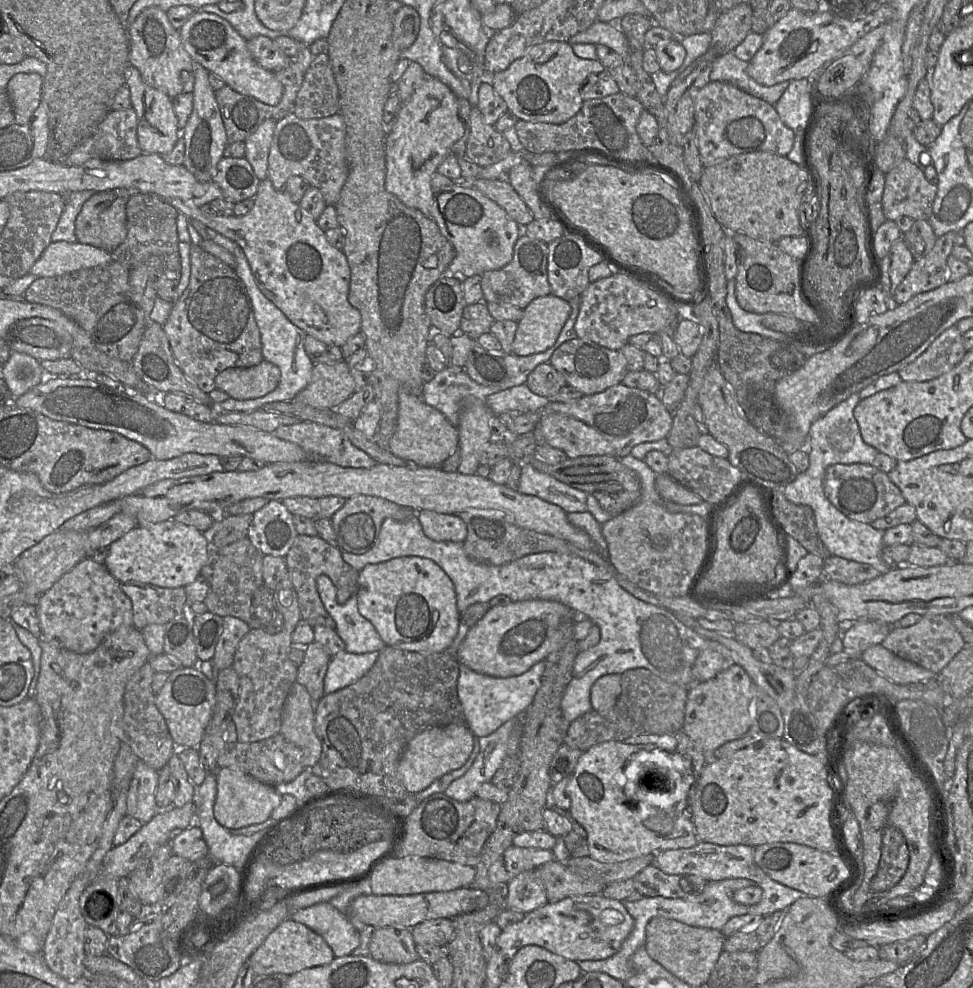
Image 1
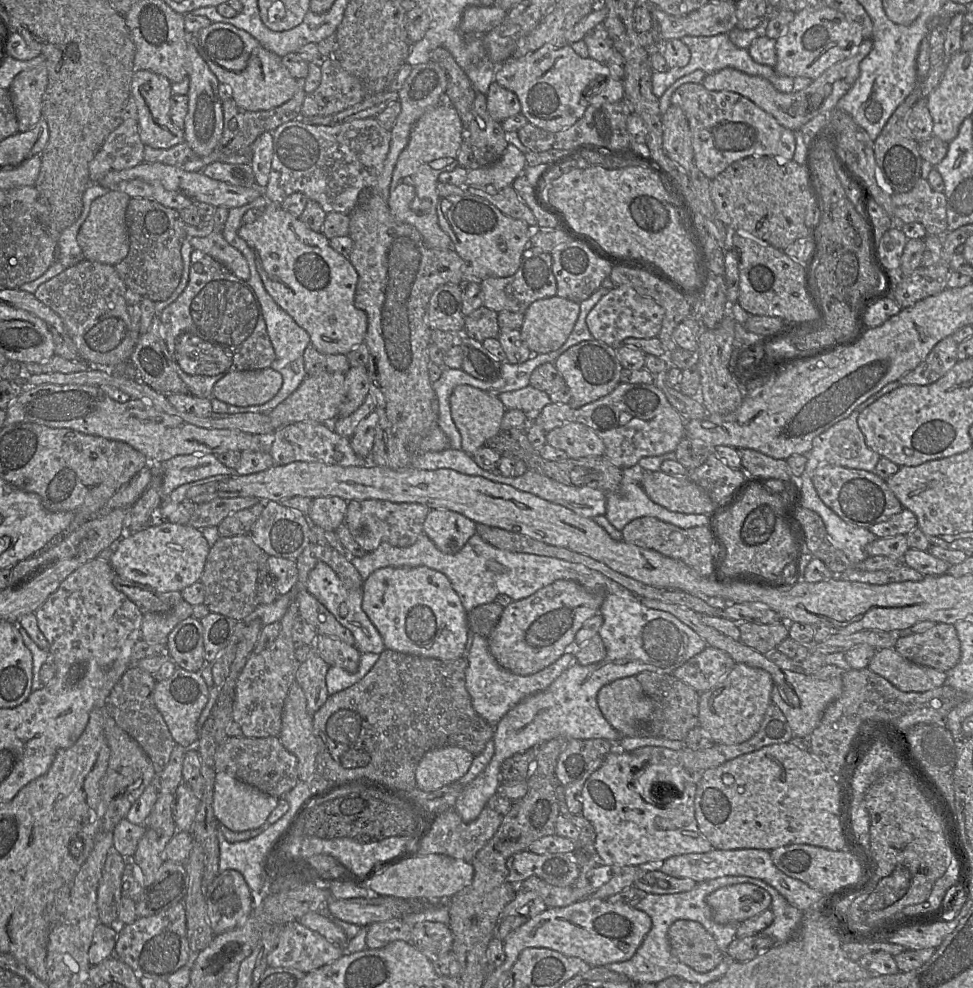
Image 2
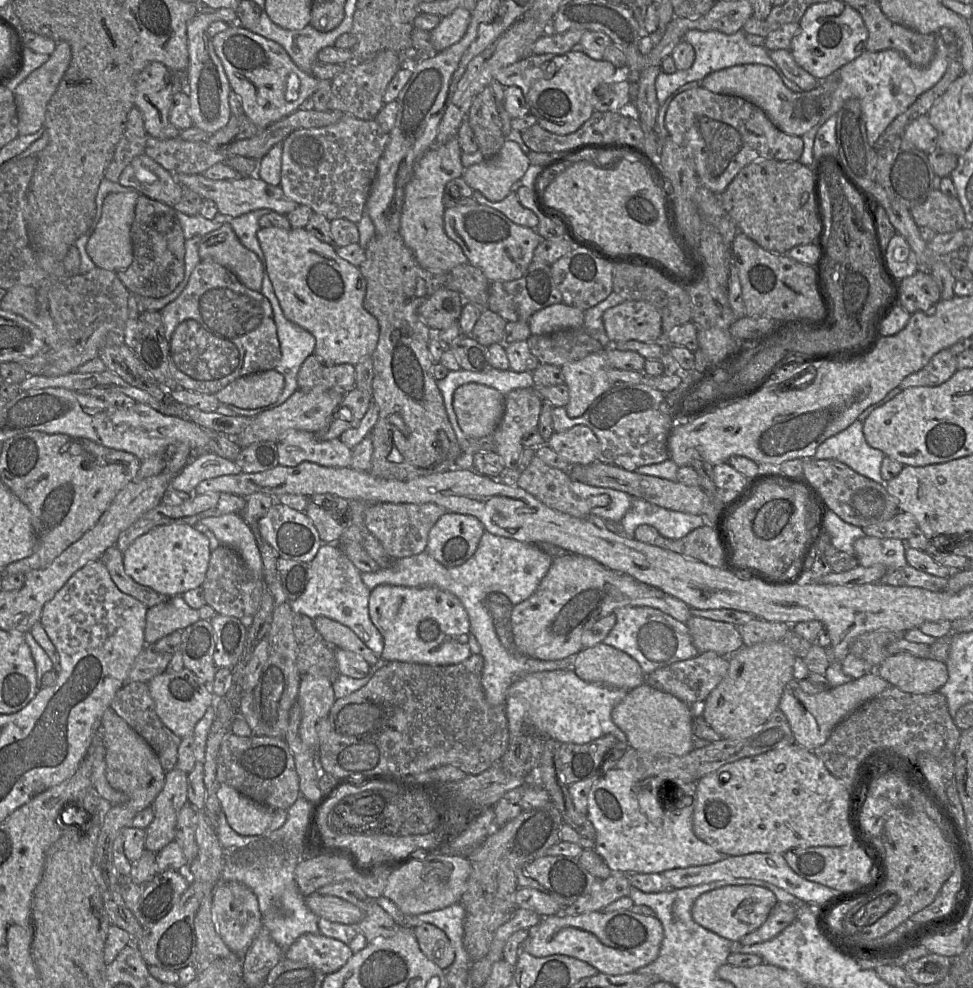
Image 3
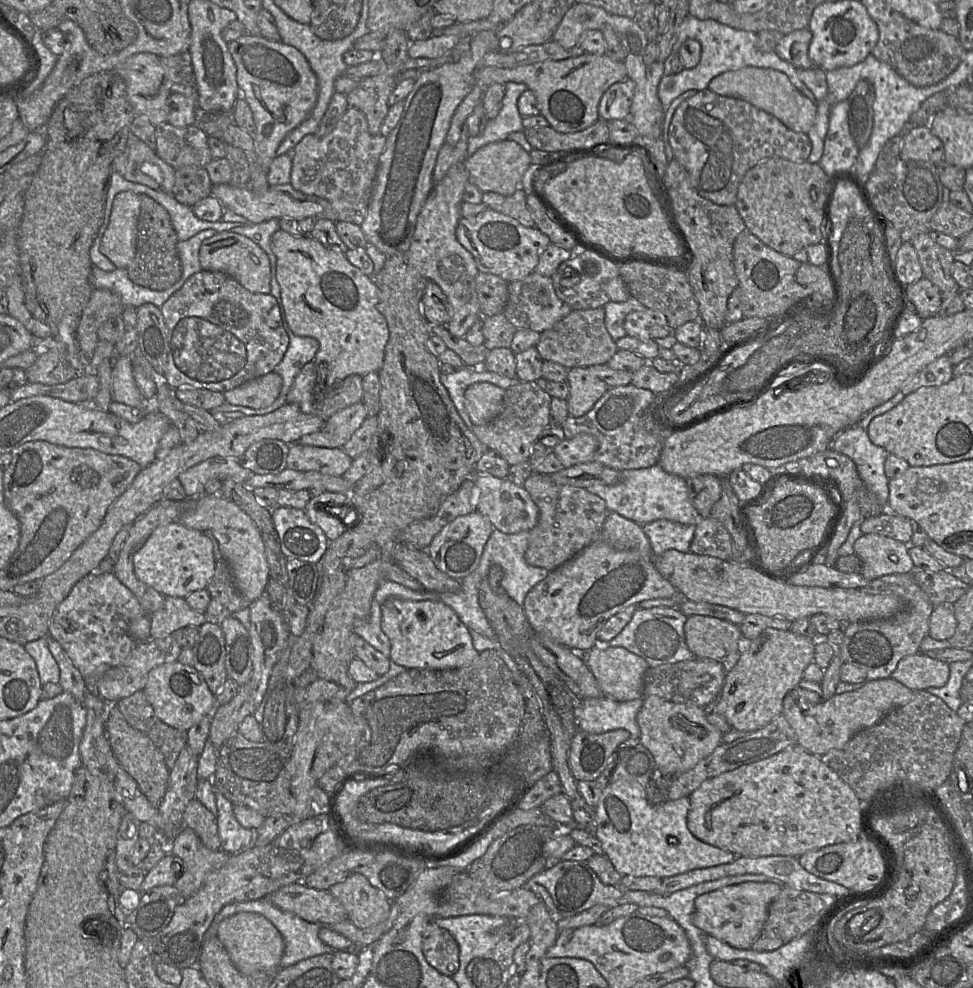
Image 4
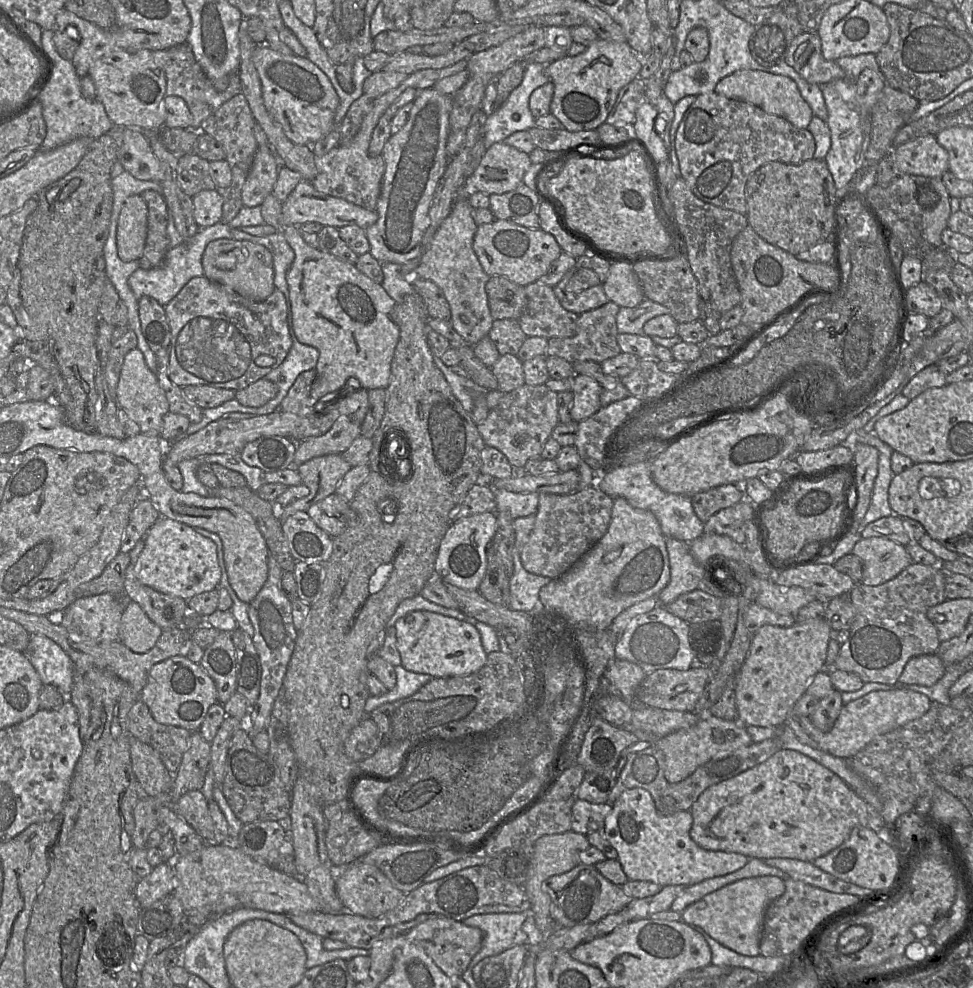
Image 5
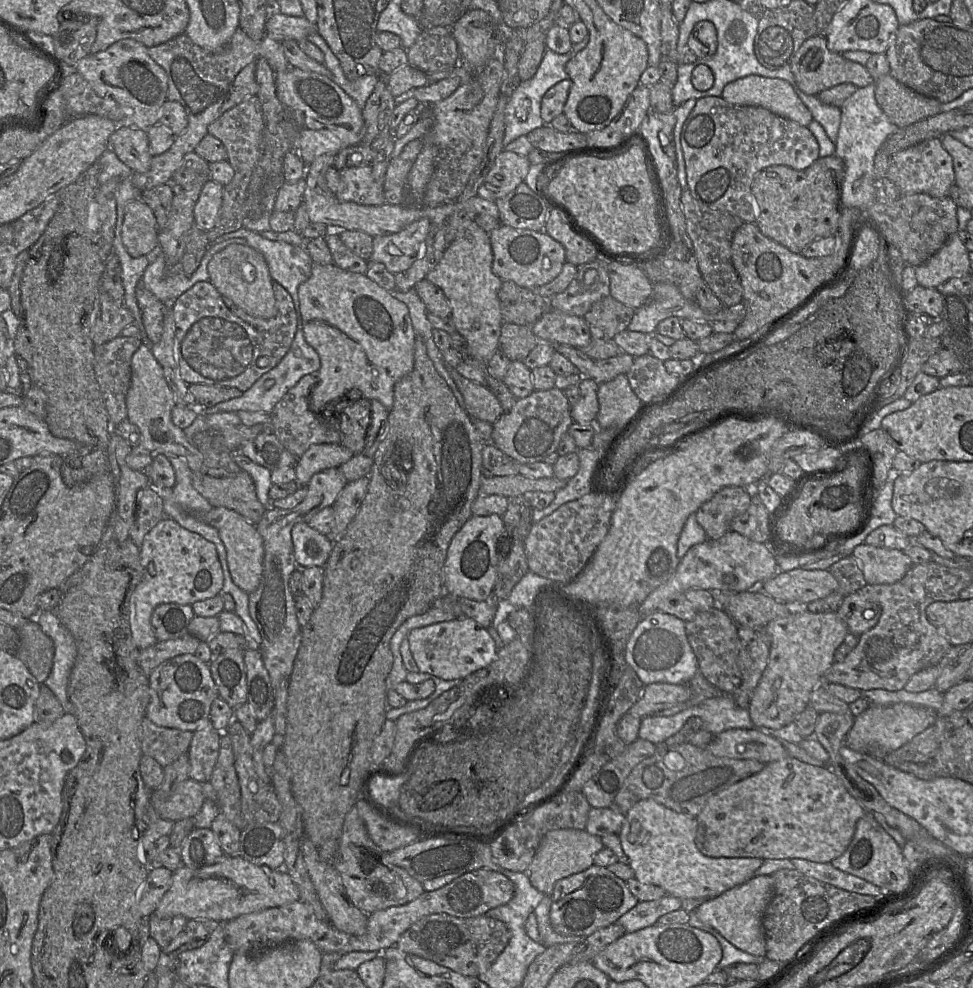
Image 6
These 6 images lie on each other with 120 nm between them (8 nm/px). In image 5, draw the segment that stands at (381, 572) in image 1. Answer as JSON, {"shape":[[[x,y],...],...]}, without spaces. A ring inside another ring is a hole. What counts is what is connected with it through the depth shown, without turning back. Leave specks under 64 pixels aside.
{"shape":[[[415,610],[399,618],[394,624],[396,646],[401,666],[432,677],[466,676],[481,669],[487,659],[481,637],[474,624],[443,614]]]}

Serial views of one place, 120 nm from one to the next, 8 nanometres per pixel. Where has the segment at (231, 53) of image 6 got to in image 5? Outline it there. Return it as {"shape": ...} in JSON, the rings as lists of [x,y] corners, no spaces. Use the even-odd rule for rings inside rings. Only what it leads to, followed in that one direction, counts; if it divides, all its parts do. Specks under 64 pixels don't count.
{"shape":[[[184,42],[164,50],[152,51],[155,63],[162,68],[166,77],[166,95],[179,96],[187,103],[192,115],[190,129],[200,129],[200,125],[209,115],[217,110],[223,103],[241,93],[241,83],[238,72],[229,74],[225,90],[219,91],[213,82],[208,79],[197,63],[191,46]]]}

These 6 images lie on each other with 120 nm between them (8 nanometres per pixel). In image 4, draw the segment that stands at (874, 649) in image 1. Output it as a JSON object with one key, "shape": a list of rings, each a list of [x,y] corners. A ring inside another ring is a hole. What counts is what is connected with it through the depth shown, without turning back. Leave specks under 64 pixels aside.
{"shape":[[[918,652],[902,658],[891,678],[912,691],[943,687],[949,679],[949,664]]]}

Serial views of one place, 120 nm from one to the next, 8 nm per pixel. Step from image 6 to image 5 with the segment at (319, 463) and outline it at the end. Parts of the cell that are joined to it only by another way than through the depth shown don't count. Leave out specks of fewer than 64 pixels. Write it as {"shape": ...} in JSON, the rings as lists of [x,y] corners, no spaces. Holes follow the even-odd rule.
{"shape":[[[349,418],[337,419],[323,435],[296,443],[293,467],[318,456],[342,454],[361,435],[361,426]]]}

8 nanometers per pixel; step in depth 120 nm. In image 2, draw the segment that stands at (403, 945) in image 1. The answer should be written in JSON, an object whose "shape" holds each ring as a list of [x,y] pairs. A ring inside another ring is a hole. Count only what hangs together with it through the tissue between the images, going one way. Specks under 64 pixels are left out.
{"shape":[[[402,919],[373,923],[367,927],[366,947],[380,949],[397,940],[411,943],[411,928]]]}

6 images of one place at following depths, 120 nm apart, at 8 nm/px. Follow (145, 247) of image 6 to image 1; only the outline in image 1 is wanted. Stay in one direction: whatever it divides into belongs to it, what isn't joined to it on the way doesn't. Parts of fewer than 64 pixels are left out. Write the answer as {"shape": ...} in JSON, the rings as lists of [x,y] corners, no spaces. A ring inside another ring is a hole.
{"shape":[[[113,190],[93,194],[76,218],[77,241],[114,251],[127,235],[127,199]]]}

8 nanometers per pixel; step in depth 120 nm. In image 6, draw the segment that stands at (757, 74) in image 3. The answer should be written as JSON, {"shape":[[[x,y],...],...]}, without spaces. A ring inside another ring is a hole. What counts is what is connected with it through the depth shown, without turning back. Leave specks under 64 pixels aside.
{"shape":[[[748,75],[728,83],[722,97],[736,105],[761,106],[806,127],[814,119],[792,85],[780,78]]]}

